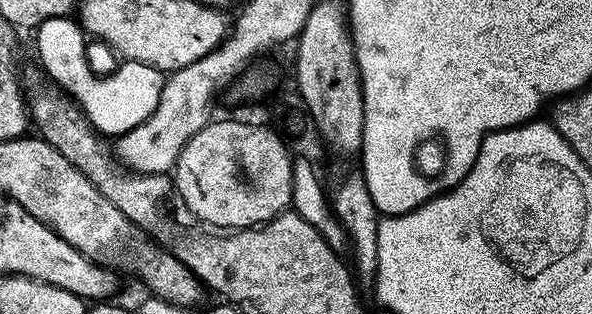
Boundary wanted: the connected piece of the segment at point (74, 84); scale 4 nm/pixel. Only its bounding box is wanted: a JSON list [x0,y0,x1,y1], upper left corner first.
[35,17,165,136]

